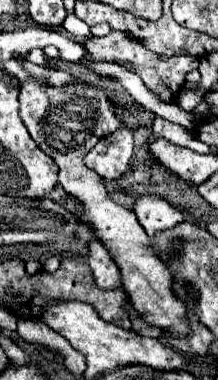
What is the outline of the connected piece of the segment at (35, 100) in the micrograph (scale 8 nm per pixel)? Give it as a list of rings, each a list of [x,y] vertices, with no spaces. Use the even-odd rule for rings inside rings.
[[[25,81],[21,85],[21,119],[31,133],[33,141],[57,163],[59,167],[59,185],[81,203],[81,221],[99,237],[105,249],[111,253],[113,261],[121,271],[123,289],[129,293],[129,299],[149,325],[169,327],[175,337],[183,337],[189,331],[189,323],[185,319],[185,303],[175,297],[173,277],[167,265],[157,257],[153,239],[145,233],[141,223],[137,221],[131,209],[117,205],[105,185],[103,179],[89,171],[83,163],[85,153],[101,141],[107,133],[113,133],[121,119],[111,107],[113,99],[107,95],[107,89],[99,83],[77,81],[75,85],[51,87],[39,85],[37,81]]]

